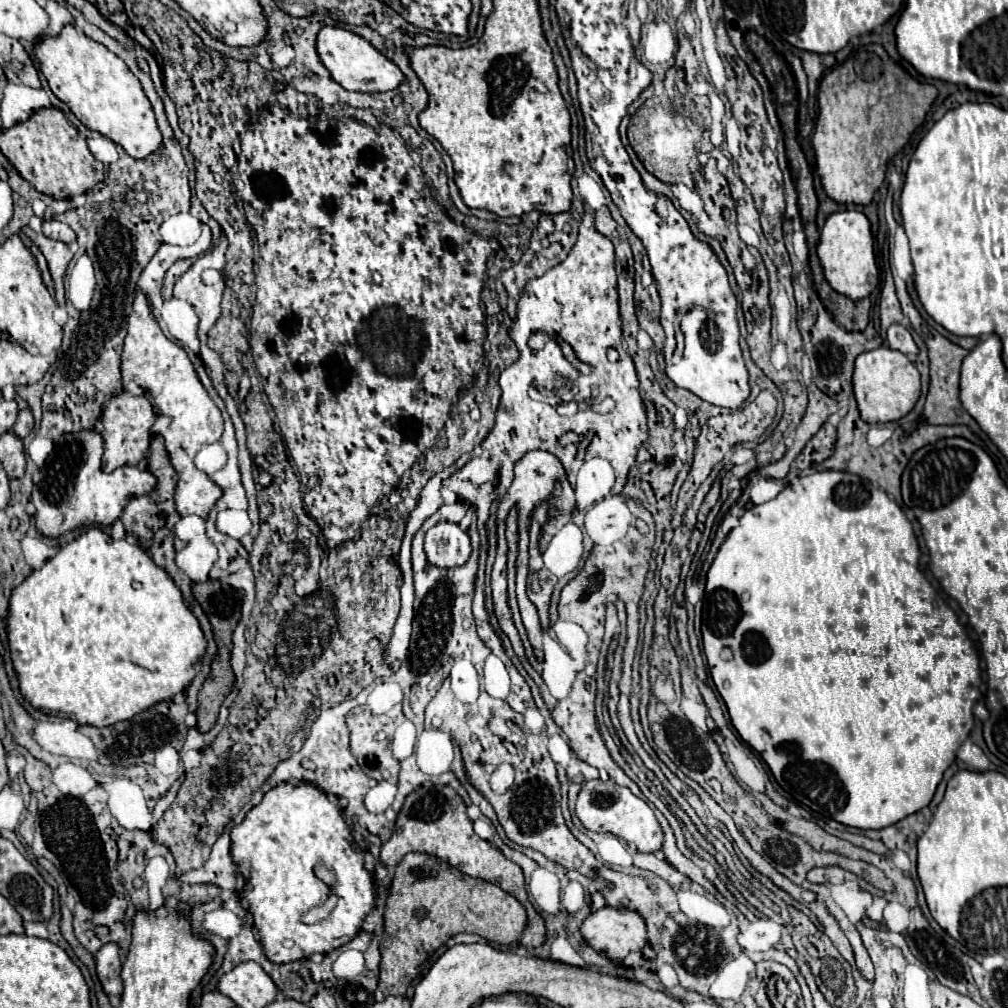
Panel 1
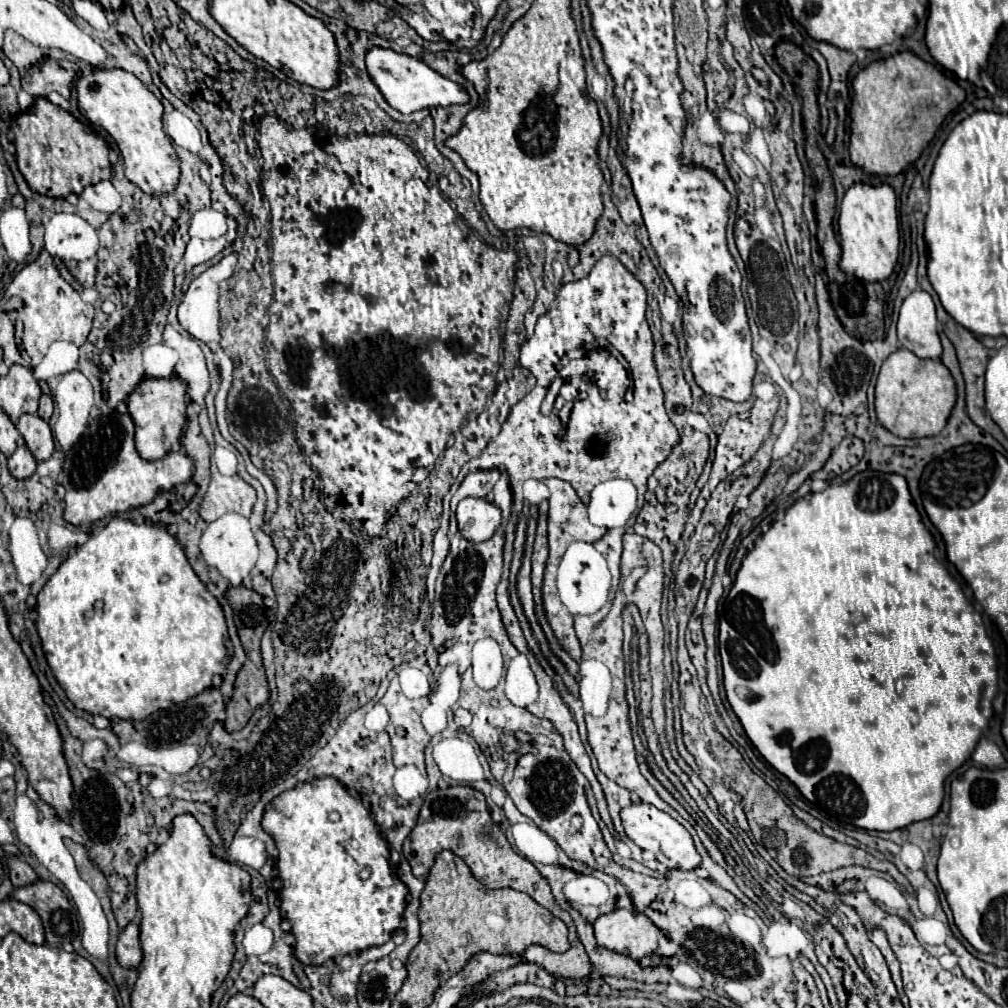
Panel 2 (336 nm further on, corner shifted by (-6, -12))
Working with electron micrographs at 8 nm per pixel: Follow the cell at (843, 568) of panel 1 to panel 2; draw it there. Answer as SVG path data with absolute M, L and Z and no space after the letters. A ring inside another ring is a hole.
M861 471L847 483L829 485L821 493L797 499L787 509L785 517L775 521L761 541L757 541L755 549L745 555L737 579L725 599L723 615L719 619L719 653L723 659L725 693L731 709L759 753L779 773L791 779L819 813L829 815L829 819L841 827L855 825L867 831L895 831L933 817L941 807L946 779L971 757L973 747L993 715L991 701L997 695L995 647L985 633L981 613L975 615L961 587L935 559L933 551L933 537L921 521L905 477L897 473Z

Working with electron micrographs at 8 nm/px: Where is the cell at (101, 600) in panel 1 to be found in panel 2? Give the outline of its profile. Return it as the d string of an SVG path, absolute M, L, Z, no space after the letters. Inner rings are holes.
M113 517L107 527L103 527L97 535L93 535L85 545L77 547L57 569L57 573L45 583L45 587L37 595L37 631L43 643L43 651L47 657L47 663L57 677L59 685L67 691L67 697L73 701L77 709L83 709L91 715L103 715L103 717L121 717L121 719L145 719L147 715L167 709L173 703L181 703L207 687L211 687L211 681L215 675L221 675L227 669L227 623L225 613L219 605L219 601L207 591L207 587L201 583L193 567L189 565L185 557L185 549L177 539L167 531L163 525L153 523L133 523L127 519ZM103 599L103 609L95 609L95 601Z

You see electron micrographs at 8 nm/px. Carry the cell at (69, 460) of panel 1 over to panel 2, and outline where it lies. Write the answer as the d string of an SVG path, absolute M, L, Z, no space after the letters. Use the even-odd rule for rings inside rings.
M113 411L89 423L83 437L71 447L65 457L65 521L83 527L97 519L147 505L155 495L187 483L193 477L195 463L185 451L169 451L157 461L147 461L137 455L133 439L133 421L129 413Z

